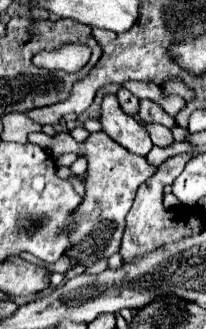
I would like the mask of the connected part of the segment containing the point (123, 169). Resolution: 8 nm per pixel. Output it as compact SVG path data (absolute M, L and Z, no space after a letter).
M43 132L31 133L28 136L30 143L38 144L48 151L51 156L63 153L86 154L88 158L88 180L86 180L86 196L82 204L76 208L76 228L72 228L72 248L68 254L82 266L94 264L98 258L110 258L114 252L120 250L120 240L124 232L124 218L132 206L136 190L144 184L156 168L146 162L146 158L128 152L124 146L116 144L106 132L92 134L86 142L78 144L68 132L62 132L54 138Z

